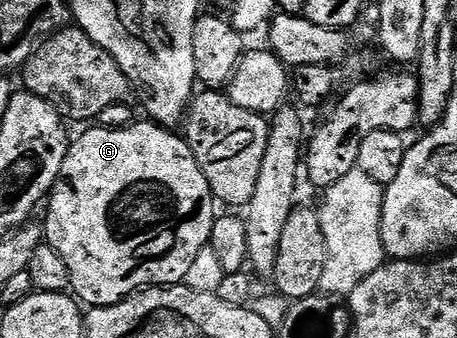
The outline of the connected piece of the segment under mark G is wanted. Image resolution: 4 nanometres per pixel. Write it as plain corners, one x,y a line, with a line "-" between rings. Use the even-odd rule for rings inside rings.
134,121
130,127
120,127
119,129
107,129
106,127
100,125
93,125
90,131
85,131
81,136
74,138
69,144
69,152
67,157
63,161
63,169
61,170
61,175
57,178
57,184
54,185
51,194
47,199
47,208
49,207
49,212
46,213
45,219
43,218
43,239
44,242
51,245
51,249
55,249
55,253
59,253
59,257
63,257
63,261
67,265
67,273
71,273
71,291
74,296
86,308
90,307
110,307
116,303
122,303
129,295
134,295
135,292
142,289
164,289
166,287
171,287
180,284
187,277
187,269
191,269
191,265
195,262
195,256
199,254
199,249
209,246
209,238
211,233
215,229
215,224
213,223
217,219
217,210
219,210
218,204
213,198
213,190
211,185
207,181
207,177
203,177
203,169
199,169
199,161
195,161
193,156
193,151
189,147
188,143
185,142
184,138
176,130
162,127
160,123
154,123
152,121

